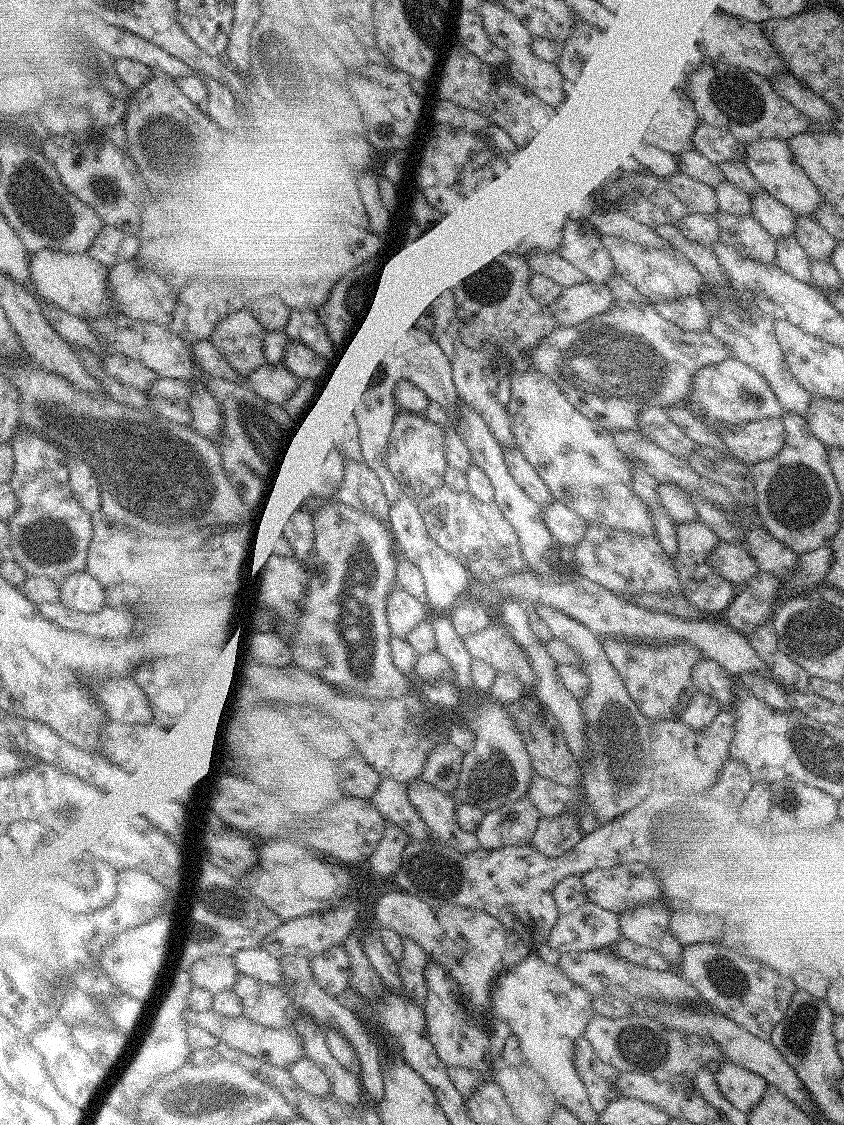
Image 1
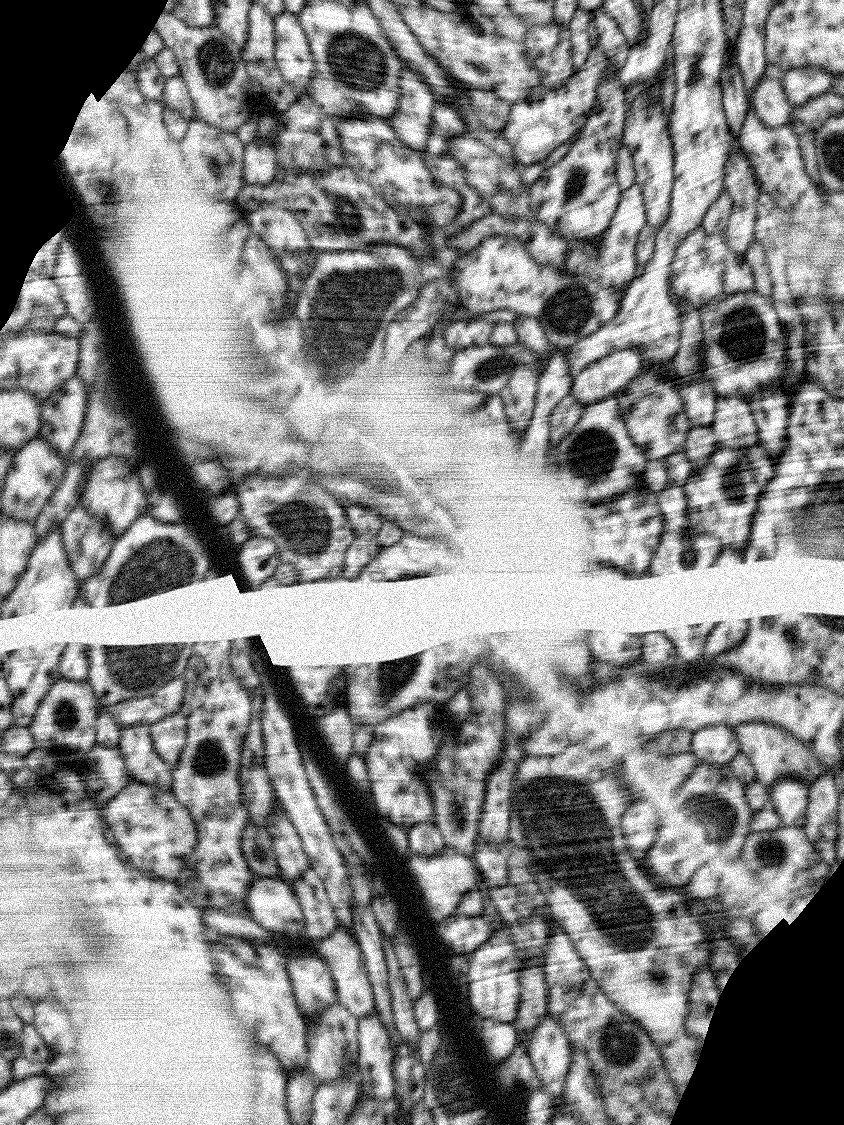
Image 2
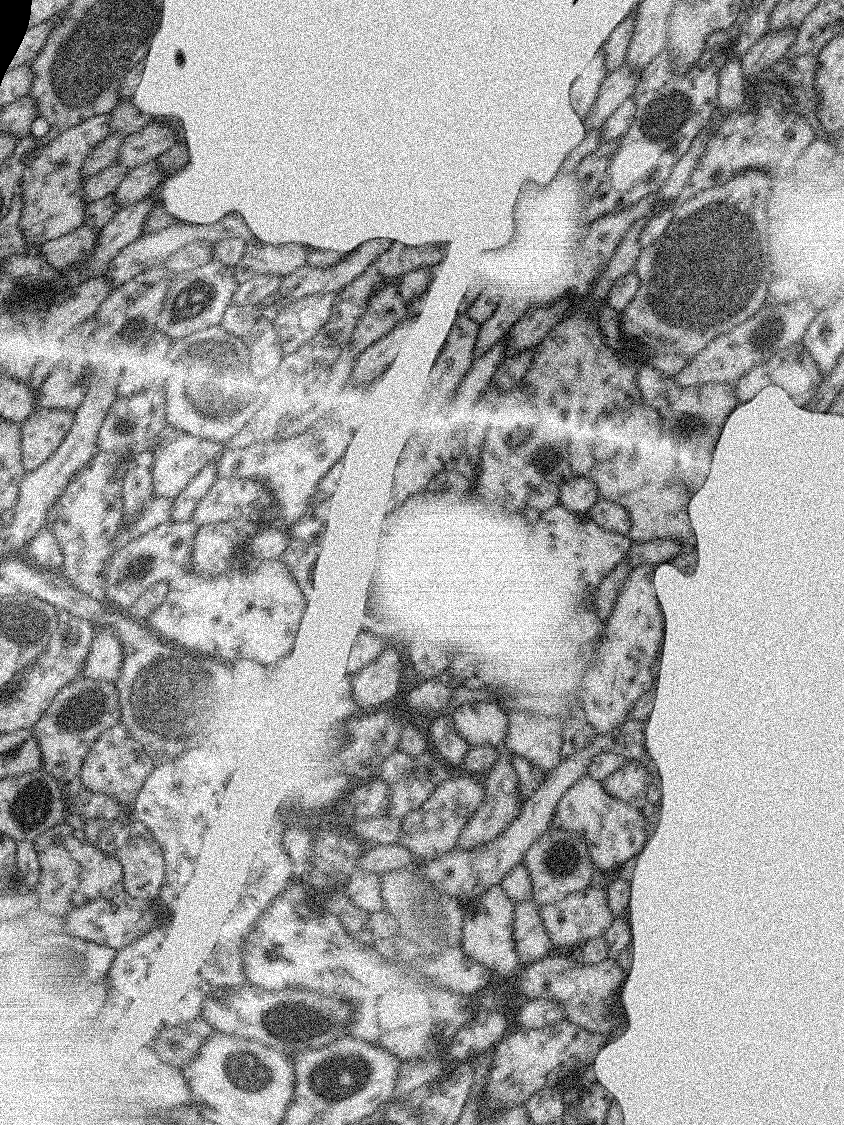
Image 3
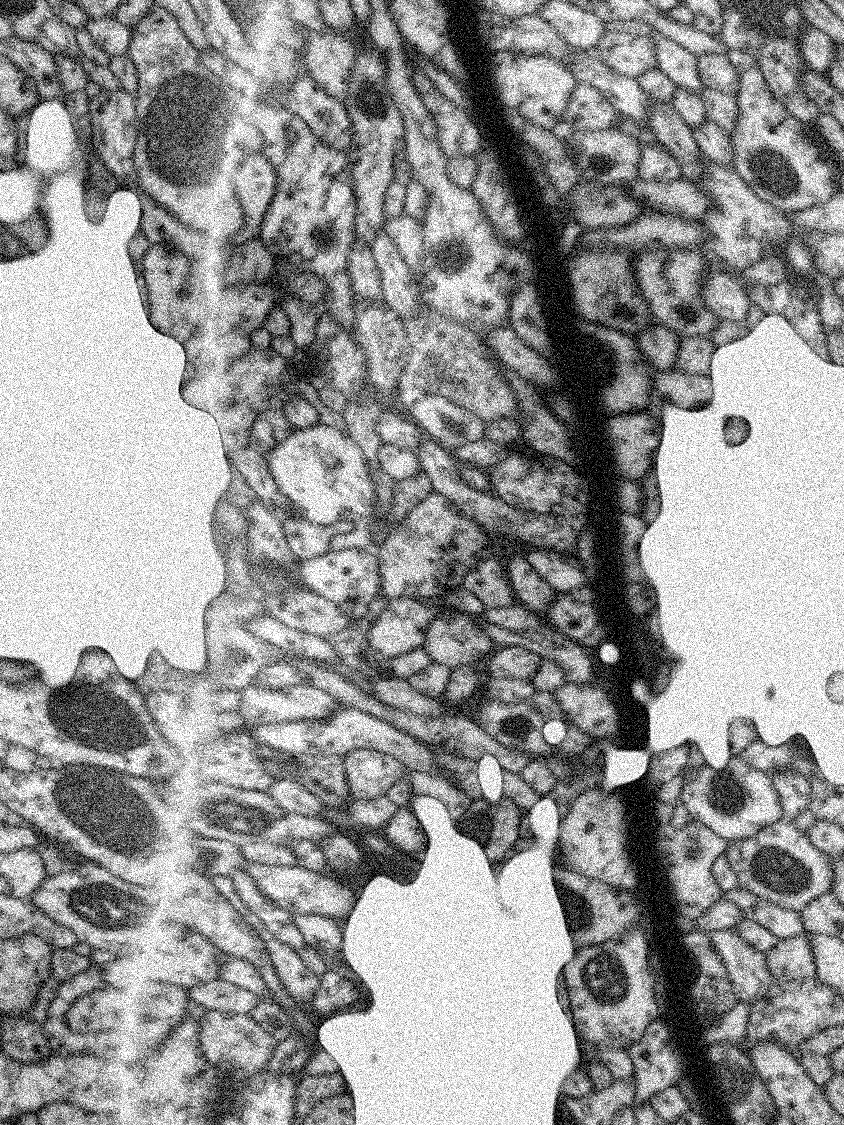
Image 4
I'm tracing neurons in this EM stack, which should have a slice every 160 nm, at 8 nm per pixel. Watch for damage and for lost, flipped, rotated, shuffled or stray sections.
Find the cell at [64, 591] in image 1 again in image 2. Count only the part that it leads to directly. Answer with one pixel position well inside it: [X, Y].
[716, 744]

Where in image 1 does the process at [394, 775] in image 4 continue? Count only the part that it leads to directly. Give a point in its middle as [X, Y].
[262, 749]

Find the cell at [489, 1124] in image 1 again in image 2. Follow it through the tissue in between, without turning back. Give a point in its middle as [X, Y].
[637, 31]

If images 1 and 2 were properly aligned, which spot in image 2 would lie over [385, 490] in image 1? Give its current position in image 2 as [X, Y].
[352, 675]

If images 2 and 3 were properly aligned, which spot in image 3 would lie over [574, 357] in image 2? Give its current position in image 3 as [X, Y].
[483, 926]

